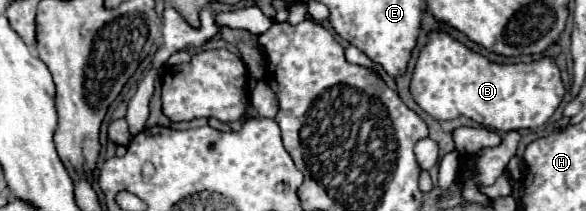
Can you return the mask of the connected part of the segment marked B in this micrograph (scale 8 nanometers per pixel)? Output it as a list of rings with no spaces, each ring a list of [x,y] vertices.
[[[430,31],[428,43],[420,49],[416,67],[412,71],[410,81],[410,93],[414,101],[436,121],[448,121],[456,119],[460,115],[470,117],[478,125],[484,125],[488,129],[494,129],[498,133],[518,131],[518,129],[534,129],[544,125],[554,111],[558,109],[562,97],[564,97],[564,83],[560,77],[560,69],[556,65],[554,57],[542,57],[540,61],[532,63],[508,63],[500,65],[494,61],[488,61],[484,55],[478,55],[470,51],[466,45],[462,45],[458,39],[450,37],[446,31]]]

